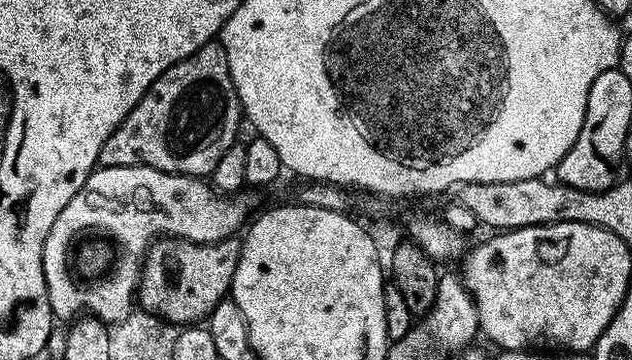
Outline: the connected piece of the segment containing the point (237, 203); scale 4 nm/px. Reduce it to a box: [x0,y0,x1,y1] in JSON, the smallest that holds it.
[41,164,254,322]

